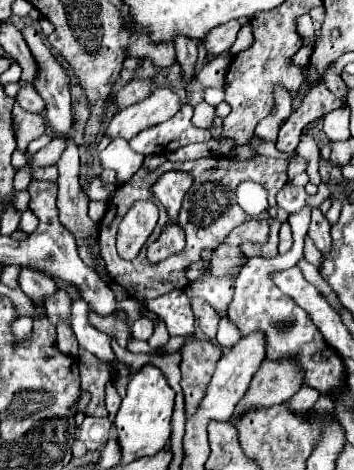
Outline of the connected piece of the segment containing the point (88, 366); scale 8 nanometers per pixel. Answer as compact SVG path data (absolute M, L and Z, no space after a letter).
M78 348L81 391L90 392L90 402L84 411L88 416L108 416L105 406L105 386L113 380L112 364L96 358L92 352Z

